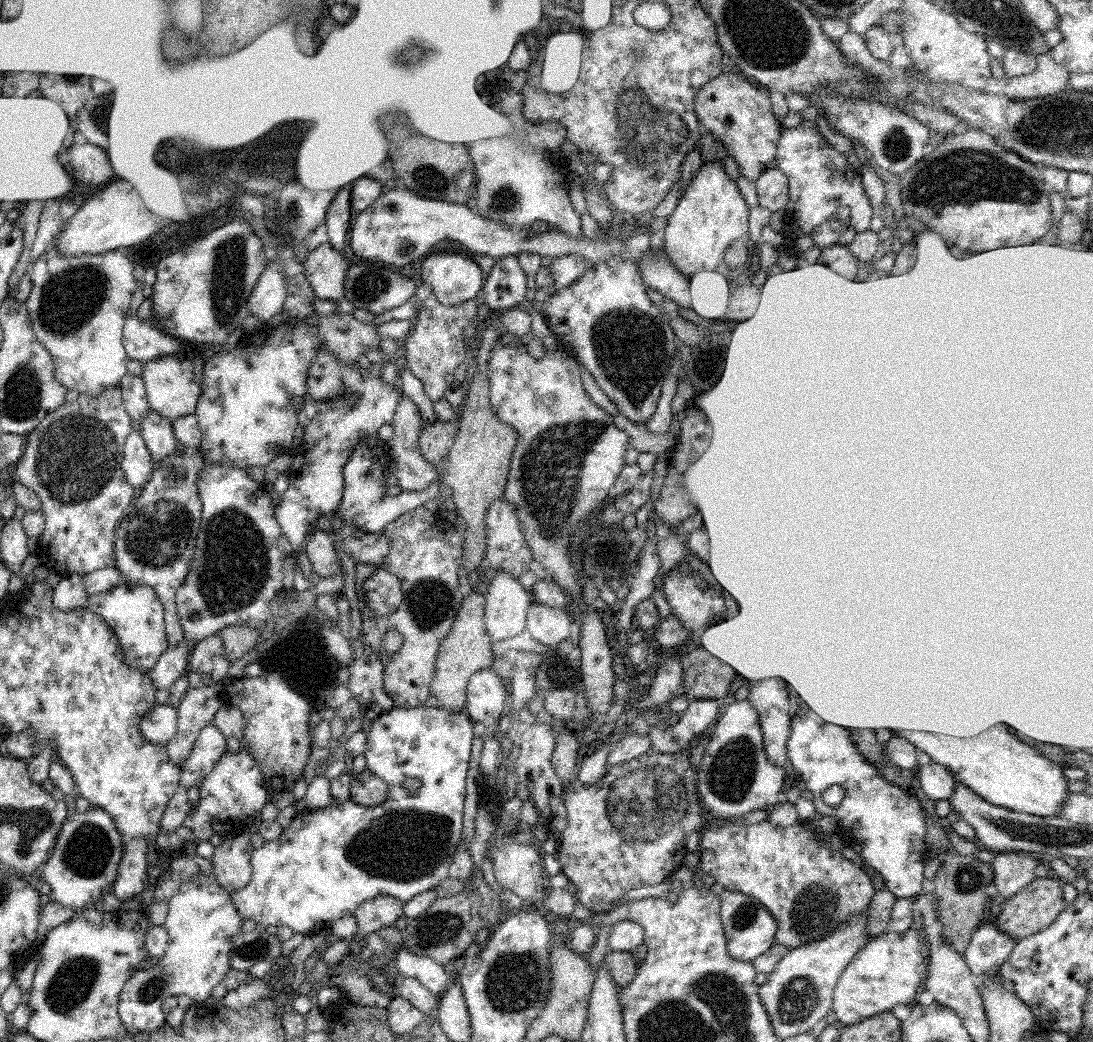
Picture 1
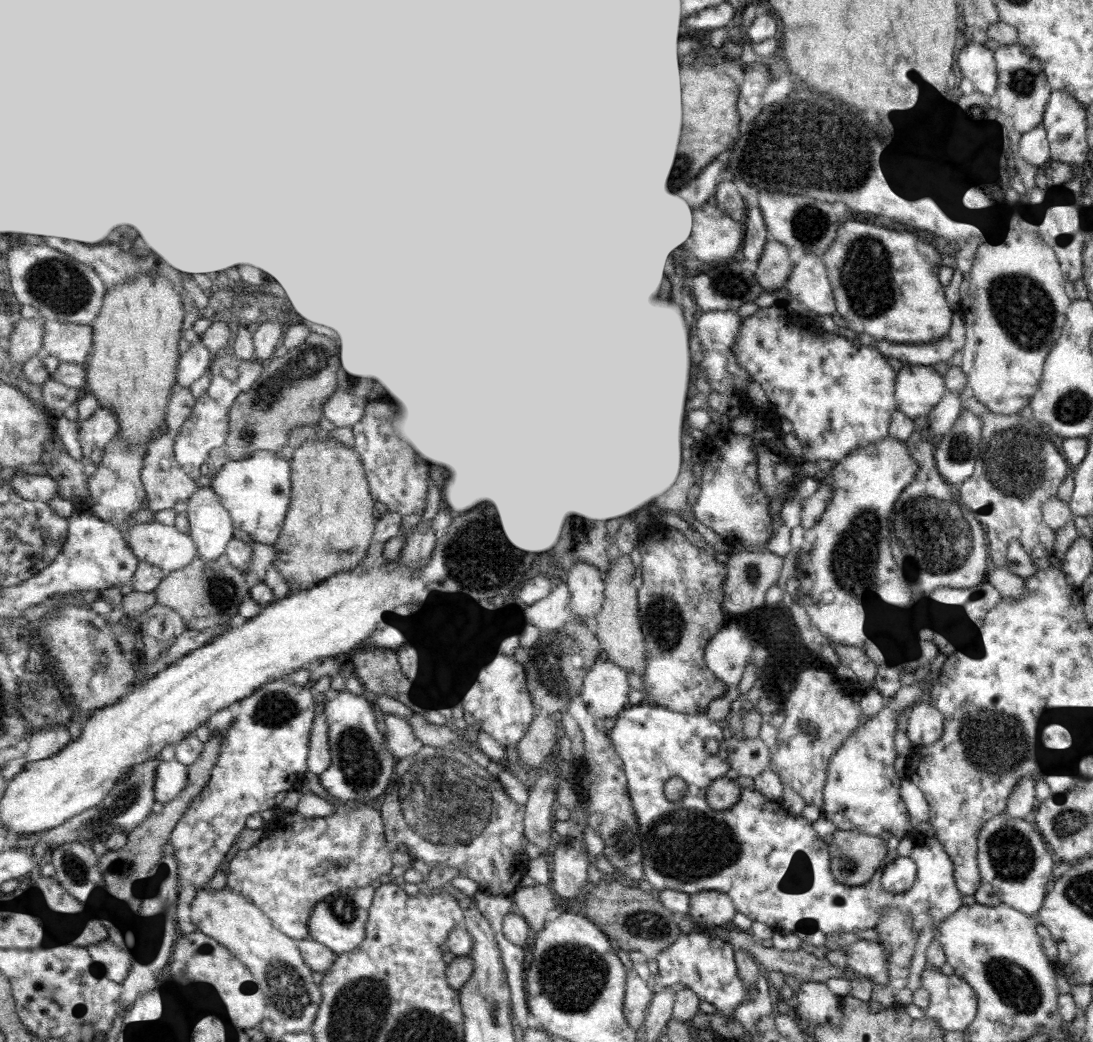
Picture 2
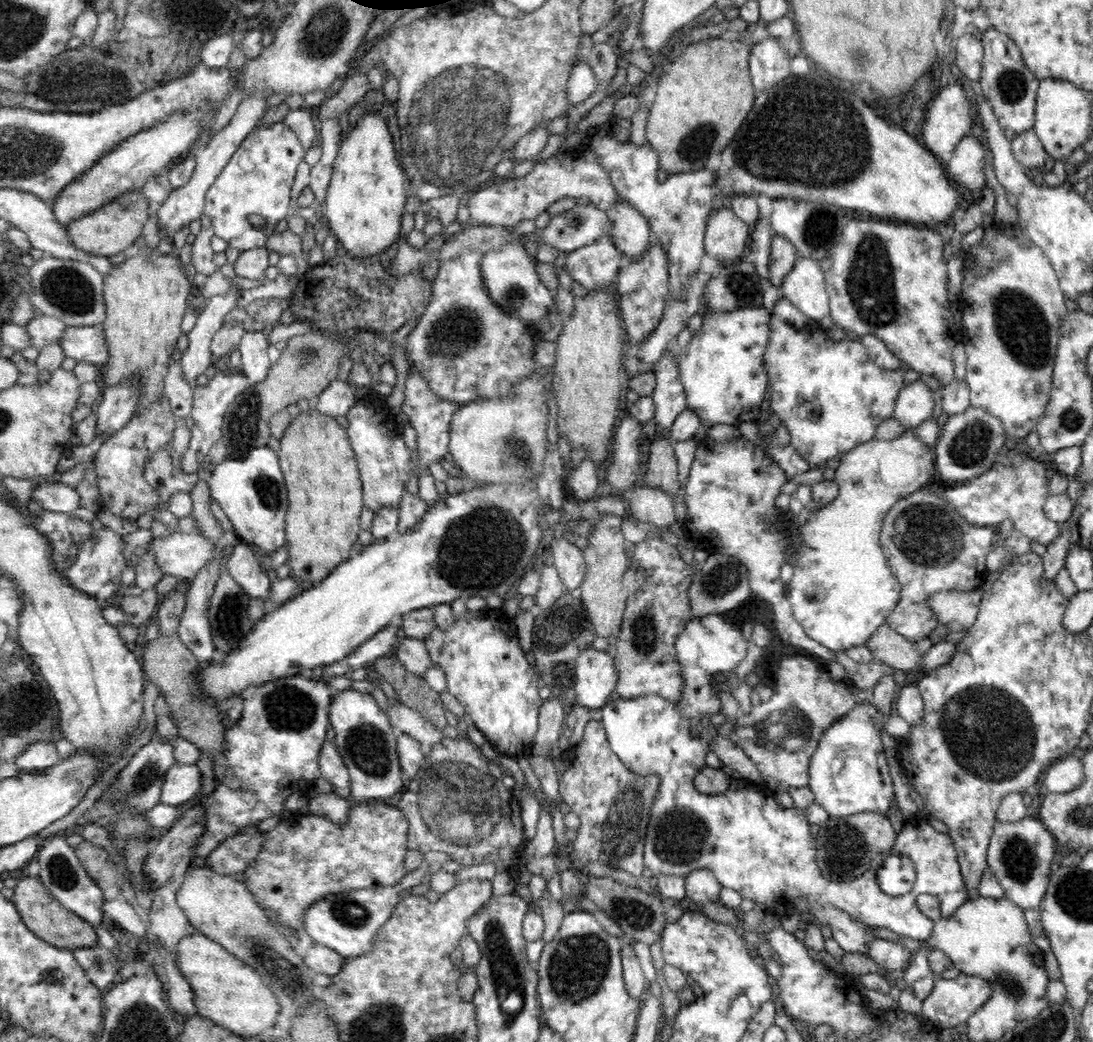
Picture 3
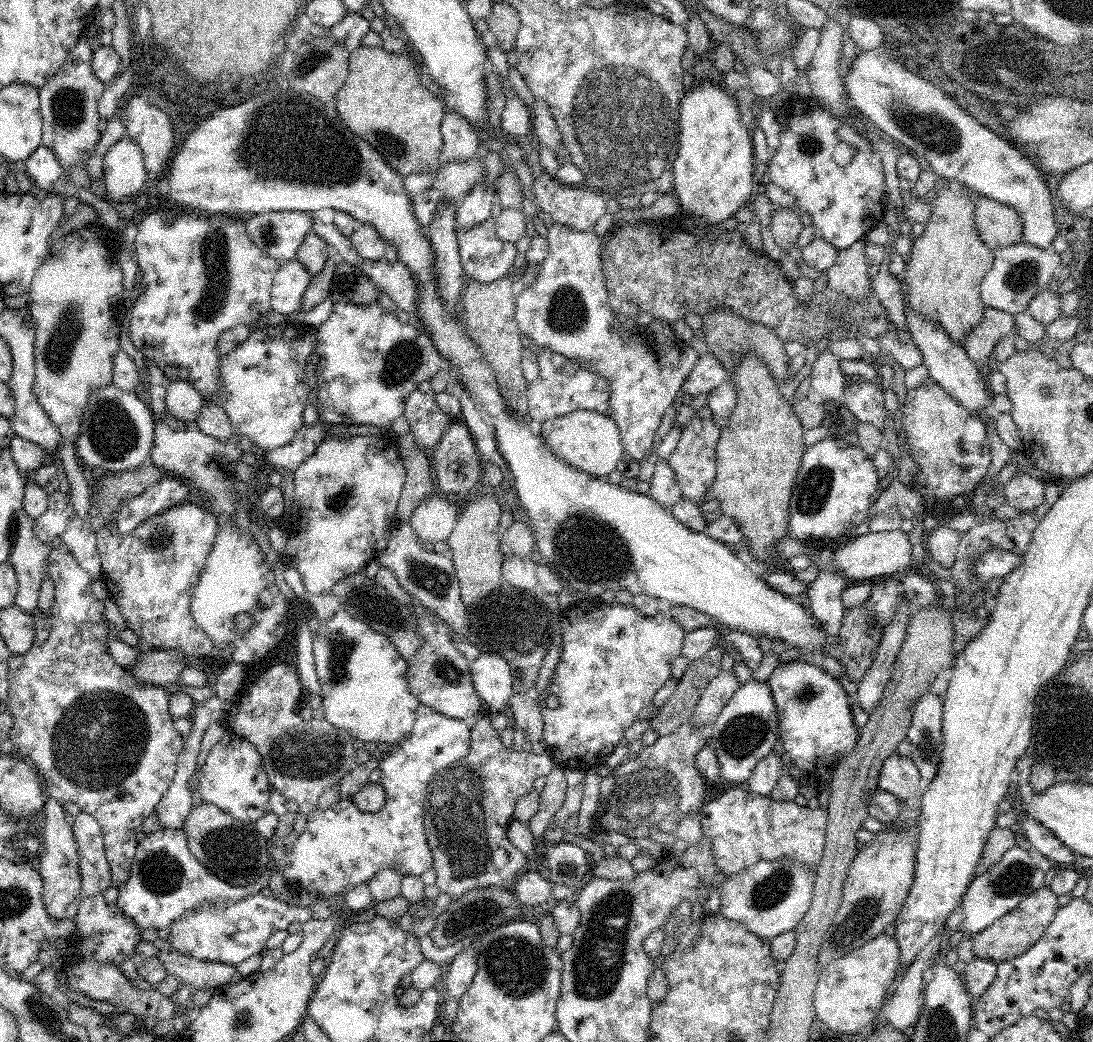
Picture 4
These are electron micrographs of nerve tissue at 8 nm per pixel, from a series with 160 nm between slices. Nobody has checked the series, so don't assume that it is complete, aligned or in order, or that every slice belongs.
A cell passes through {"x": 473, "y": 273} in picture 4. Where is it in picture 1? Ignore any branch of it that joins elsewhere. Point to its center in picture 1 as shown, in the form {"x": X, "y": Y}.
{"x": 507, "y": 286}

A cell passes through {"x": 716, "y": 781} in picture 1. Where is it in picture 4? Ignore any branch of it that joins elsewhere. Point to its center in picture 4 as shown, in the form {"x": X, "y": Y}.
{"x": 745, "y": 730}

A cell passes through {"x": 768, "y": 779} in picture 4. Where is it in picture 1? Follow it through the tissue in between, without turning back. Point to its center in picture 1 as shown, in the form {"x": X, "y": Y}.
{"x": 767, "y": 695}

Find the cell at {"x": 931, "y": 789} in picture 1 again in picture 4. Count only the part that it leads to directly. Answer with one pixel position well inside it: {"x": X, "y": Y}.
{"x": 897, "y": 776}

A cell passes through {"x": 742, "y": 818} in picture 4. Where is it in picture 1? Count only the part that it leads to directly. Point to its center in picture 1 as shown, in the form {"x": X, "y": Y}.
{"x": 807, "y": 889}

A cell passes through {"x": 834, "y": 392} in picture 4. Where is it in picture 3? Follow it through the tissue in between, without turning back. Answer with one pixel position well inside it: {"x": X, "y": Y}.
{"x": 255, "y": 365}

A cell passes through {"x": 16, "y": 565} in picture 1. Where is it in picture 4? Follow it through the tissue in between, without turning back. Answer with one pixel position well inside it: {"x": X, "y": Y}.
{"x": 1, "y": 590}

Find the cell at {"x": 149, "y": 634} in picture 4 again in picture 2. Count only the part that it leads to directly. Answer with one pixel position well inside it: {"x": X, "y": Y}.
{"x": 957, "y": 560}

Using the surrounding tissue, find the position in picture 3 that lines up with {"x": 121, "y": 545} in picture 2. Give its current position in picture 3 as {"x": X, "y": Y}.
{"x": 124, "y": 551}

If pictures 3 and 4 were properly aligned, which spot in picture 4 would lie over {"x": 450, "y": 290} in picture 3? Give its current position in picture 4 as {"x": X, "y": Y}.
{"x": 620, "y": 294}

